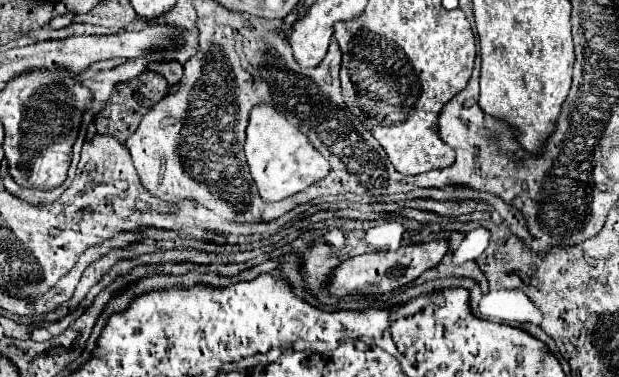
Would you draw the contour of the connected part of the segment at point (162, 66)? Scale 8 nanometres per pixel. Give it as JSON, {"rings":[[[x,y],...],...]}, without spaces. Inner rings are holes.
{"rings":[[[171,60],[171,62],[155,62],[155,64],[151,62],[149,68],[153,72],[159,72],[161,76],[165,76],[169,84],[177,84],[179,78],[181,78],[181,64],[177,60]]]}

